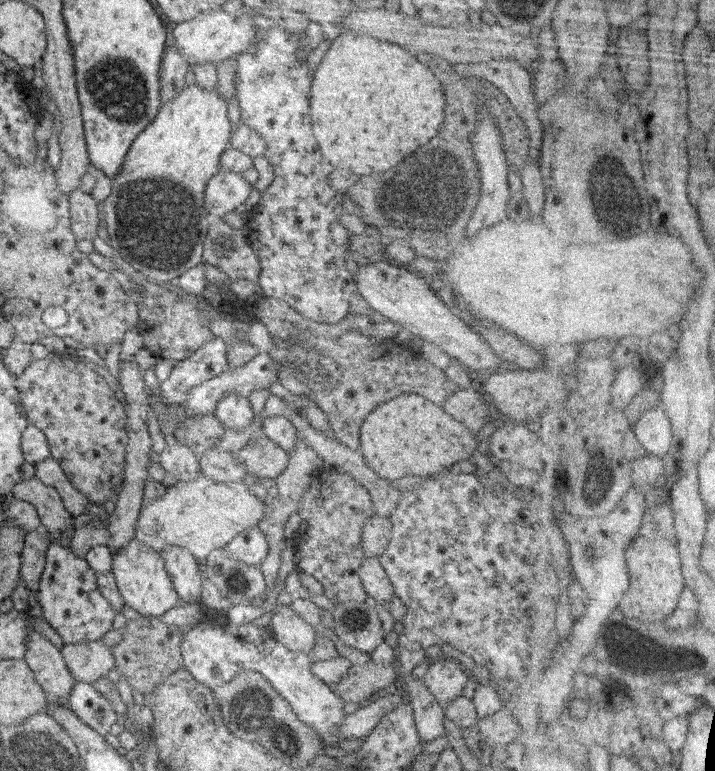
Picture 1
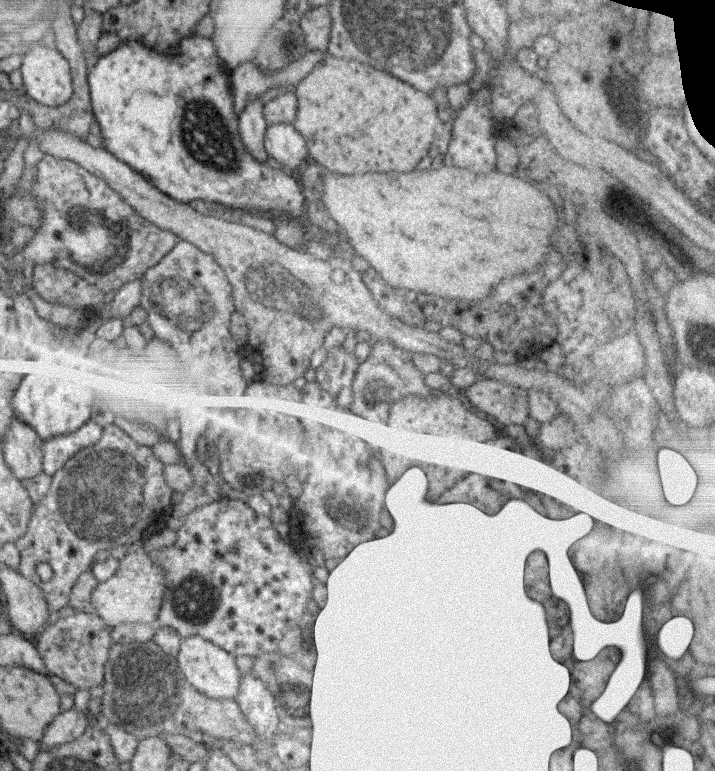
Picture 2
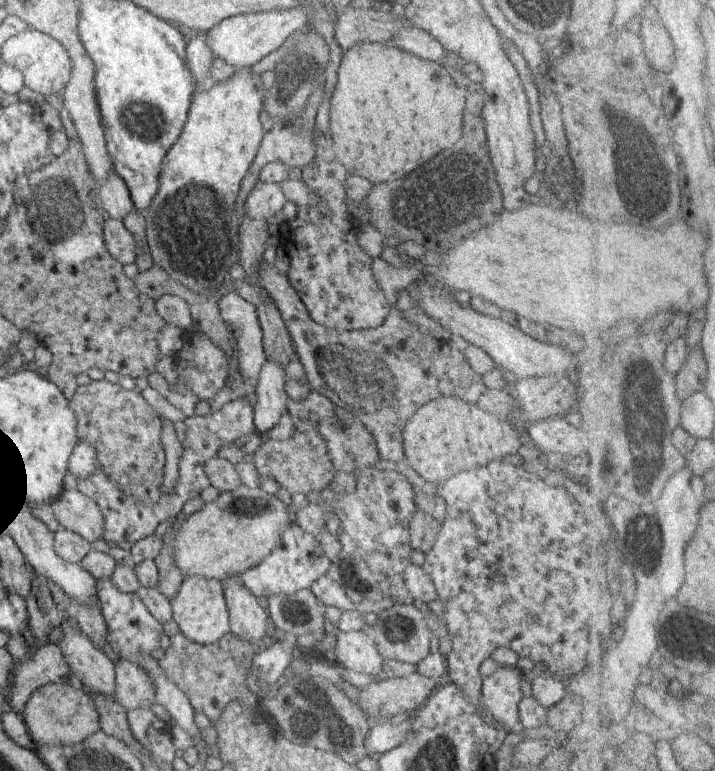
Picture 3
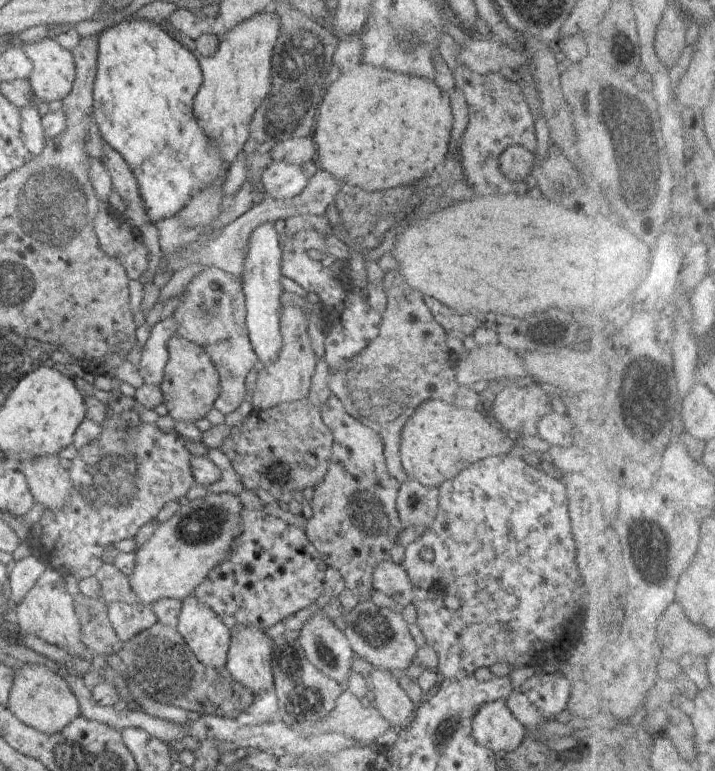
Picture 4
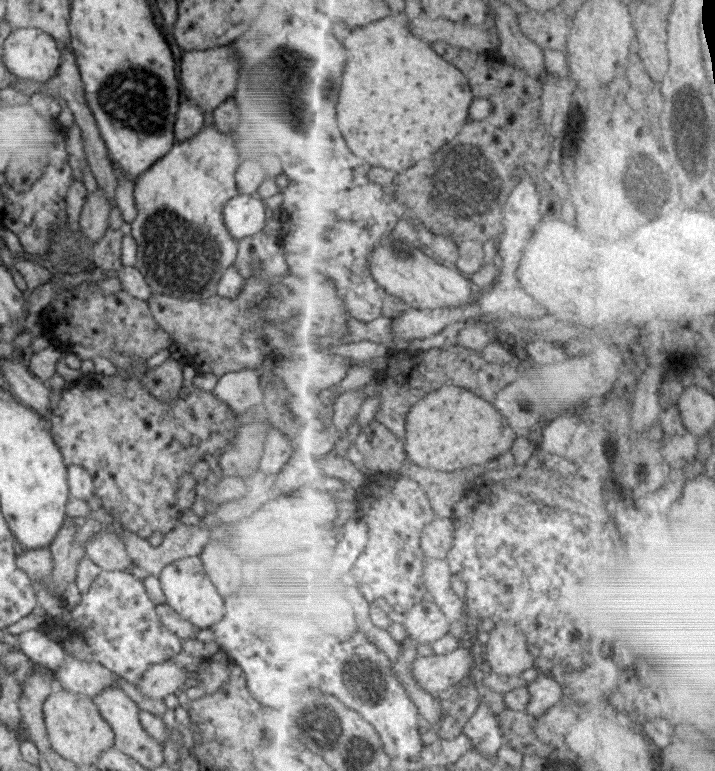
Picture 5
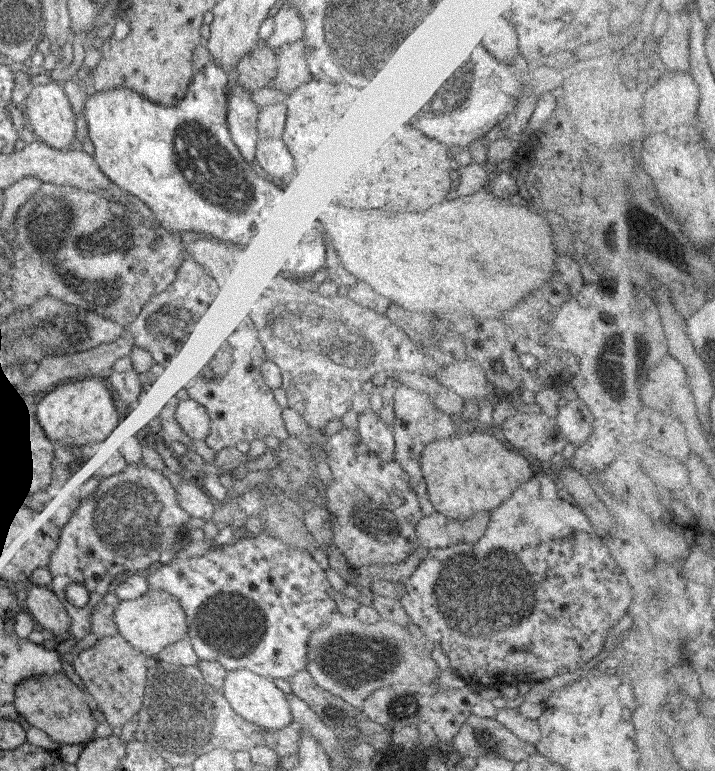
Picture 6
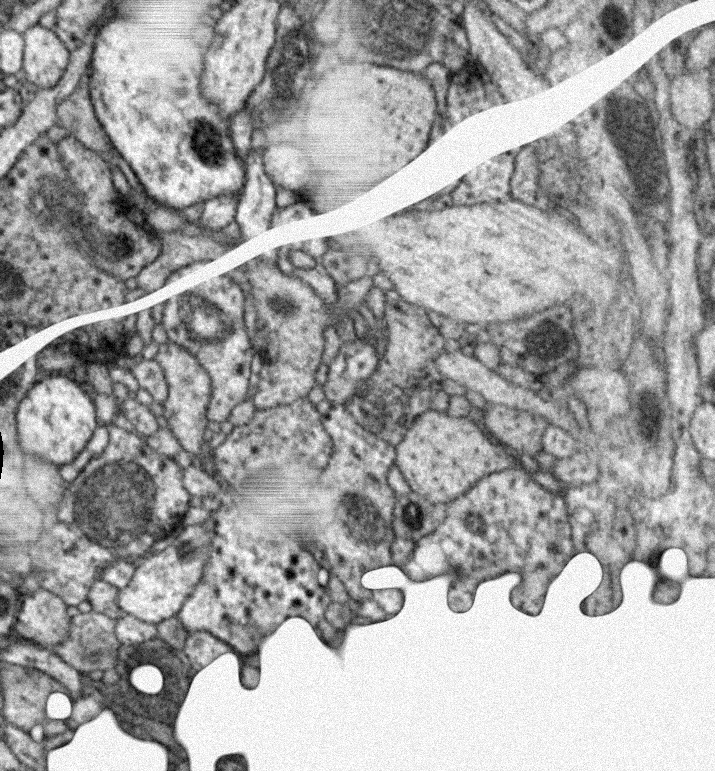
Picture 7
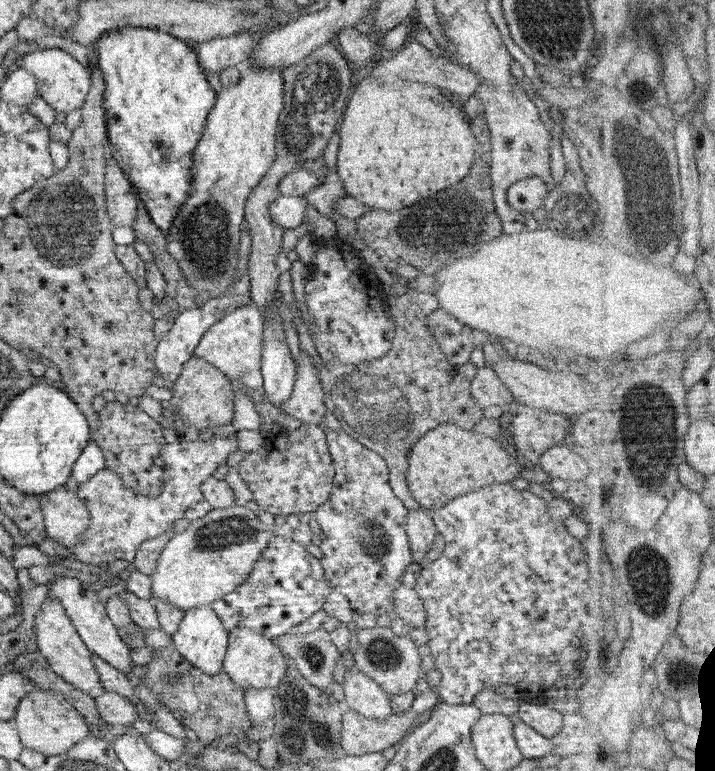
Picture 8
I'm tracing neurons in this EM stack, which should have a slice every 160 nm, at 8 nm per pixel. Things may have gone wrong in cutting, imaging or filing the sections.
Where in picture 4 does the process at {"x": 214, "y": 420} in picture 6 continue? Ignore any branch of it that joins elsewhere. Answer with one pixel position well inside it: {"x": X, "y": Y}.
{"x": 212, "y": 315}

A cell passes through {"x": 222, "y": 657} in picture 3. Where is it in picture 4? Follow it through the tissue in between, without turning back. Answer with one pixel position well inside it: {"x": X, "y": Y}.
{"x": 159, "y": 660}

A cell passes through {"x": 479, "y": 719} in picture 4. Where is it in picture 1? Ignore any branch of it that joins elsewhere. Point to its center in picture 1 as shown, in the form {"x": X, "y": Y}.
{"x": 444, "y": 678}

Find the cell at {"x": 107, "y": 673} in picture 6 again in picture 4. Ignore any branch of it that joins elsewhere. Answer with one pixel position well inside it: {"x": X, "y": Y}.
{"x": 97, "y": 634}

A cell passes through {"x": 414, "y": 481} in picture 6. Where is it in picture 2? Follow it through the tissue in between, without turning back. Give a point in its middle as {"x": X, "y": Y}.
{"x": 388, "y": 375}

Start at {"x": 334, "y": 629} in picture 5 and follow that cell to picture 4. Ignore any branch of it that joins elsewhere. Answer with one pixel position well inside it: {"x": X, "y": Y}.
{"x": 387, "y": 697}

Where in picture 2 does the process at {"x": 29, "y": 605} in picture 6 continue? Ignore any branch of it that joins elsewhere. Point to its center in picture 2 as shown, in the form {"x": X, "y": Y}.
{"x": 27, "y": 612}

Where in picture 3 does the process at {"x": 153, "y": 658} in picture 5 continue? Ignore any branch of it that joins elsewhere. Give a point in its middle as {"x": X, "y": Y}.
{"x": 132, "y": 631}

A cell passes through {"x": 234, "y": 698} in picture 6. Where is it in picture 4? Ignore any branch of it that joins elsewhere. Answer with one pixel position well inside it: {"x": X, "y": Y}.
{"x": 209, "y": 638}

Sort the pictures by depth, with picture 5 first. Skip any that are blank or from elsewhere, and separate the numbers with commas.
5, 1, 3, 8, 4, 7, 2, 6

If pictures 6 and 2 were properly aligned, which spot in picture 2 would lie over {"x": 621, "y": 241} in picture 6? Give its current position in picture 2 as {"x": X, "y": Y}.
{"x": 593, "y": 211}

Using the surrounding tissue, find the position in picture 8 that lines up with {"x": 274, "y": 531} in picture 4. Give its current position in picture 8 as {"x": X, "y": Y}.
{"x": 275, "y": 553}

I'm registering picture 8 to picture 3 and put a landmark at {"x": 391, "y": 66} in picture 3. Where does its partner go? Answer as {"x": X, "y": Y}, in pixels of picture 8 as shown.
{"x": 405, "y": 91}

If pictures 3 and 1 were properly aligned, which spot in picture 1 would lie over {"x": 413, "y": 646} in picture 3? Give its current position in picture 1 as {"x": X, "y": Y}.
{"x": 356, "y": 642}

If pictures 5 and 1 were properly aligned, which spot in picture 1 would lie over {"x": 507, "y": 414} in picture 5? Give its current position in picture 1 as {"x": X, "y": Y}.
{"x": 463, "y": 423}

